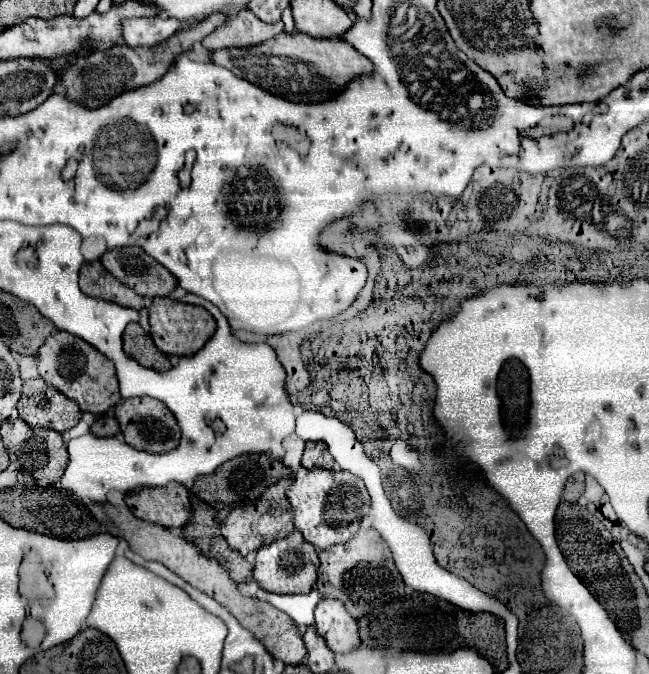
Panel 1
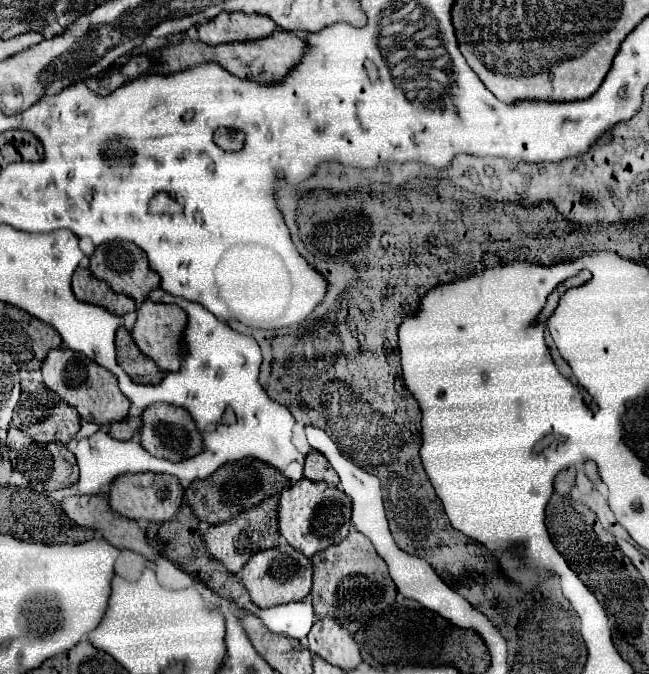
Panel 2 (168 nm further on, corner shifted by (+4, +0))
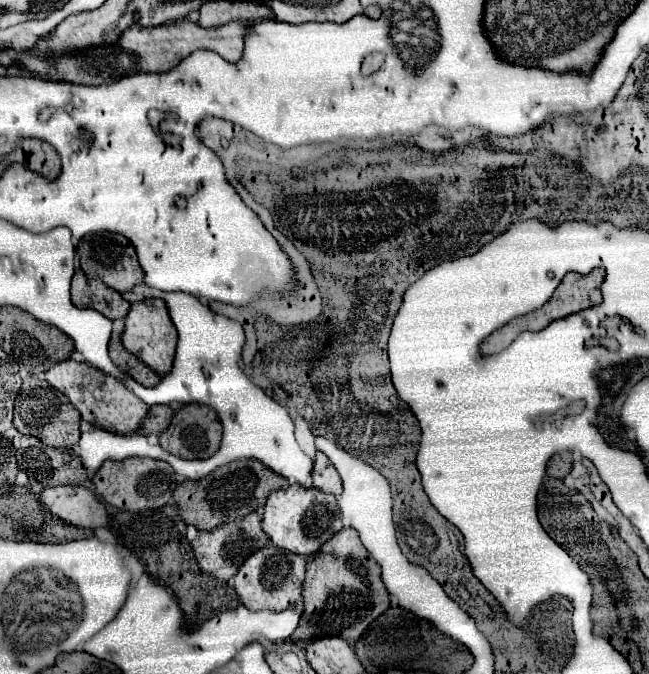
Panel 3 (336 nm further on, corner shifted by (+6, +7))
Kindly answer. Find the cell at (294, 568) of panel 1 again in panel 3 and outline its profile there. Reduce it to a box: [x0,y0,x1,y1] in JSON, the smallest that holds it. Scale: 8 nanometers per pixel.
[234,545,306,611]

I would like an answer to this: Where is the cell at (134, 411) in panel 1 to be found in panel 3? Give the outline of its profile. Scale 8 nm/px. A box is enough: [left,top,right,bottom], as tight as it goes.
[160,405,222,459]

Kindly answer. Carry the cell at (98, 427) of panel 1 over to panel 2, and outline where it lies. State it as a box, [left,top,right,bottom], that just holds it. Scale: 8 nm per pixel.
[109,416,141,440]

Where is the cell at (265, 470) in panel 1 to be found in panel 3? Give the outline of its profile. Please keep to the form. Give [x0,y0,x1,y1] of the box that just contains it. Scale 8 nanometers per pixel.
[174,459,288,531]

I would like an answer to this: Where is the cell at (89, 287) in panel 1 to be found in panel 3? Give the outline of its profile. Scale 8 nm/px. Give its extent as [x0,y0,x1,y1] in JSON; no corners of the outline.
[72,269,130,319]

